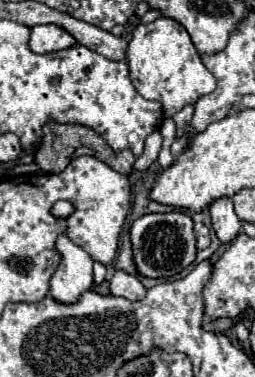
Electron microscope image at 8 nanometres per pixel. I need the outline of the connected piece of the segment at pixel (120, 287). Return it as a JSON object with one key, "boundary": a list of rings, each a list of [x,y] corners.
{"boundary":[[[118,270],[110,280],[110,294],[120,296],[120,298],[128,298],[130,302],[138,302],[144,298],[146,290],[136,276],[130,276],[130,274]]]}

